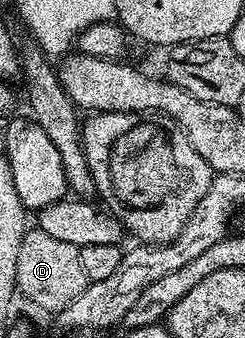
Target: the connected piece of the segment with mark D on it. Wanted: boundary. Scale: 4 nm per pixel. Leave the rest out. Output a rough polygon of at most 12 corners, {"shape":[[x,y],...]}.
{"shape":[[27,229],[17,293],[61,312],[84,292],[79,246]]}

